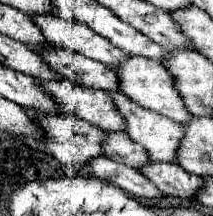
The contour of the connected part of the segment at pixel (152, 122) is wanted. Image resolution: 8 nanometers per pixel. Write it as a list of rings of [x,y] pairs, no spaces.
[[[111,94],[123,120],[125,132],[133,142],[147,148],[149,158],[155,162],[177,162],[177,138],[181,138],[181,126],[169,118],[137,106],[121,94]]]

